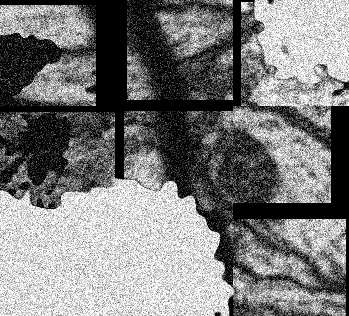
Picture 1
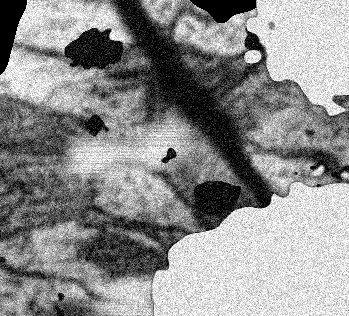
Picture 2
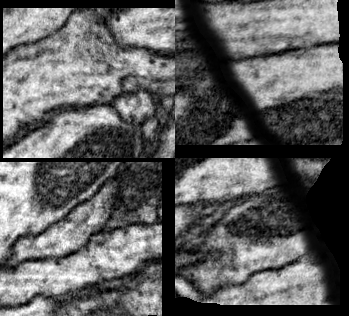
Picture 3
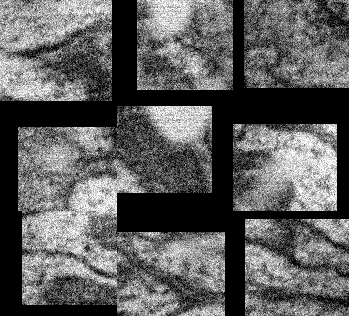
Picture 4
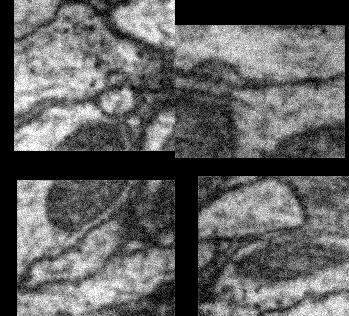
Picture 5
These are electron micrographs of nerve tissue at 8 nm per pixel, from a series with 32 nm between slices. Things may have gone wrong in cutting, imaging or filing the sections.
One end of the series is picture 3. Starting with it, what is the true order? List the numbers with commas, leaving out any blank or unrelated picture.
3, 5, 1, 2, 4

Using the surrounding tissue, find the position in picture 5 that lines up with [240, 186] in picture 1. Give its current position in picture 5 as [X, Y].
[84, 208]

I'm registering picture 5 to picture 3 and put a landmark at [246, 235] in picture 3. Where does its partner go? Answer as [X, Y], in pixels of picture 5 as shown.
[253, 276]

